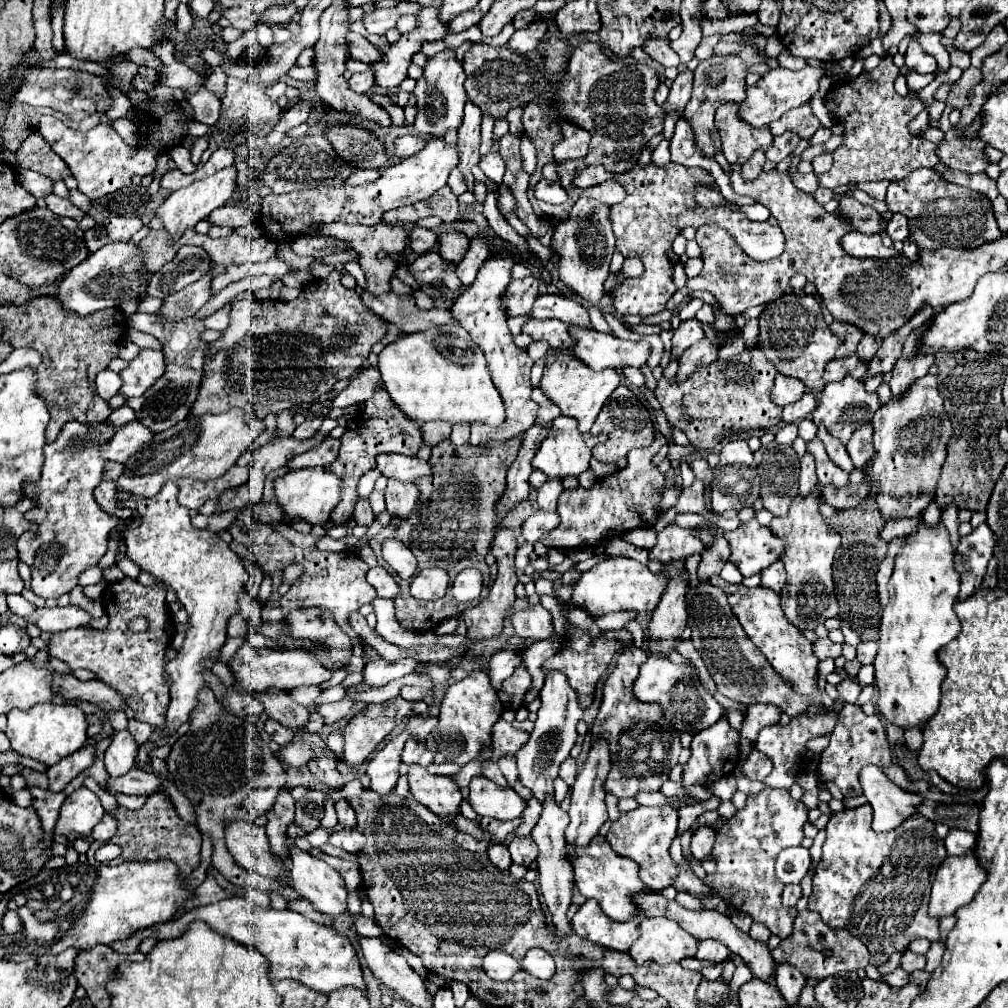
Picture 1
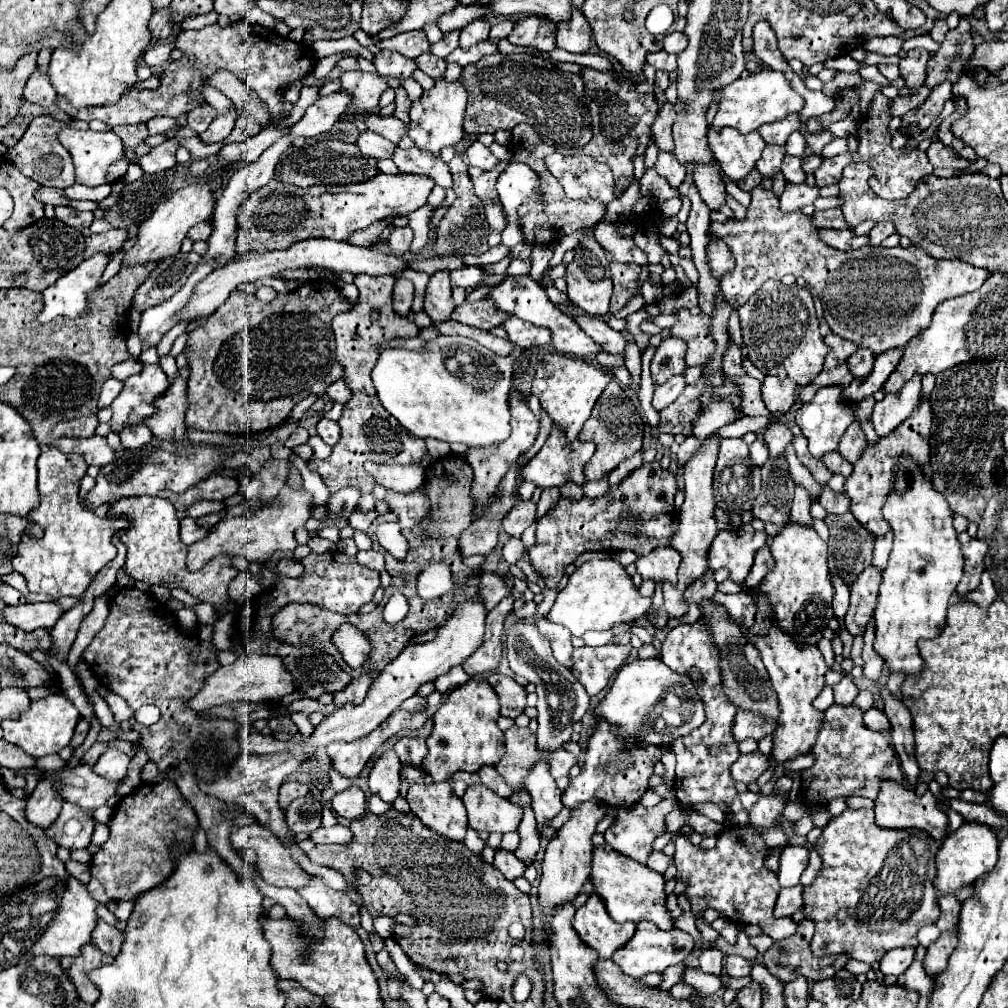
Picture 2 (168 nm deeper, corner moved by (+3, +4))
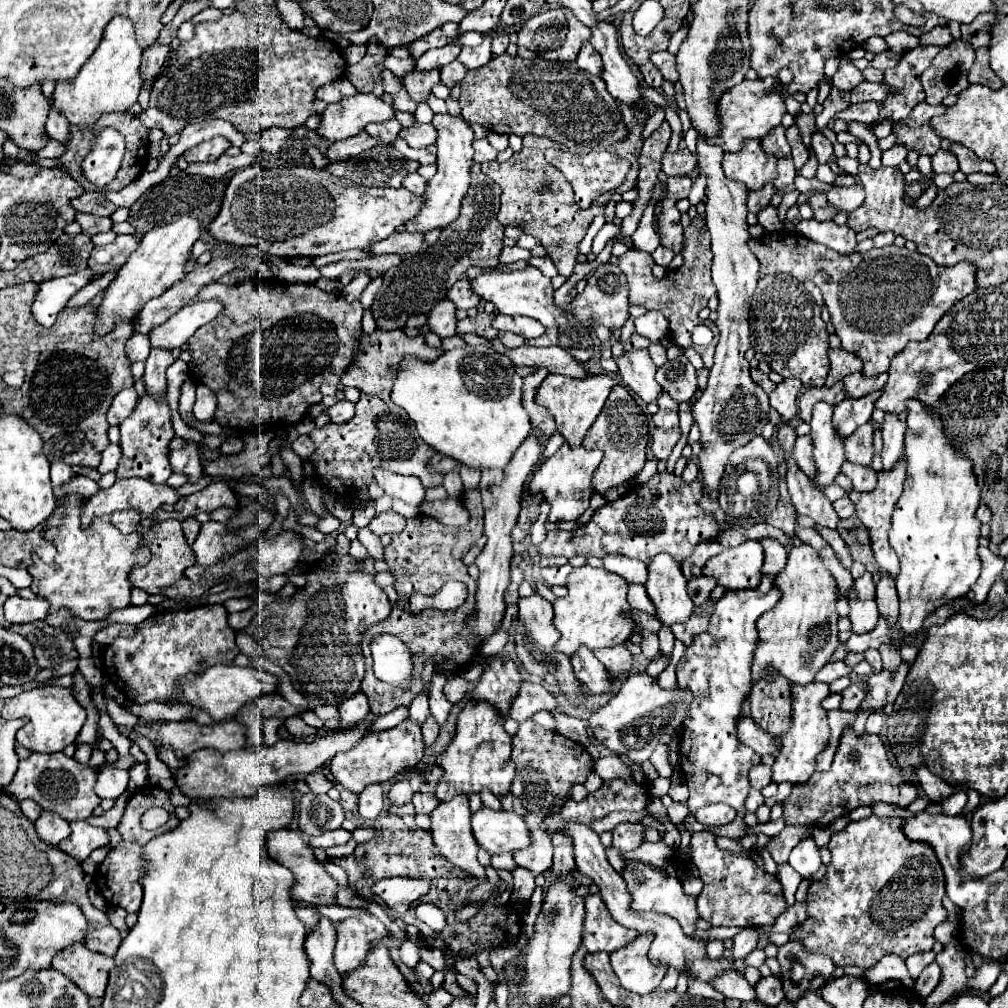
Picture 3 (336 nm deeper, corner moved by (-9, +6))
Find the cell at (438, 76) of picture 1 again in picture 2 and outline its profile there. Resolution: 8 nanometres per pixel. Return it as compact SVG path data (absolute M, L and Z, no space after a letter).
M438 79L436 85L430 91L424 91L422 99L412 105L410 109L410 133L408 137L416 143L418 149L424 149L432 153L434 157L440 157L440 151L444 147L456 145L464 137L462 129L462 119L464 119L464 109L466 109L466 91L464 87L456 83L446 83L444 79Z

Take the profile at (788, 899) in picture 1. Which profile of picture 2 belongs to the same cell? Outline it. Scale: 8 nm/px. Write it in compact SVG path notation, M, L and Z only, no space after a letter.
M802 885L782 889L774 909L776 917L792 917L798 909L802 909Z

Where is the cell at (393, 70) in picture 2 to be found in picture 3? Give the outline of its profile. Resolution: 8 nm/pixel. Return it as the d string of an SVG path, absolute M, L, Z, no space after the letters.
M414 65L414 69L404 75L404 85L406 85L410 97L412 97L416 103L424 101L424 99L428 97L430 89L432 89L438 81L440 81L440 67L424 73L424 71L420 71L420 69Z

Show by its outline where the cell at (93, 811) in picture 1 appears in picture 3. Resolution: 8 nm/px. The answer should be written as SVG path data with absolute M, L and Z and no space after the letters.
M78 819L78 821L70 821L72 833L70 837L60 841L60 849L72 857L76 857L78 861L84 861L94 849L108 845L110 835L106 829L102 827L94 827L90 825L86 819Z

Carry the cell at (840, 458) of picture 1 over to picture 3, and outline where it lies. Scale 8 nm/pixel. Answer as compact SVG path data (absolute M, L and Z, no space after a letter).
M844 461L842 473L854 483L856 491L872 491L876 487L876 471L872 467L860 467L856 463Z

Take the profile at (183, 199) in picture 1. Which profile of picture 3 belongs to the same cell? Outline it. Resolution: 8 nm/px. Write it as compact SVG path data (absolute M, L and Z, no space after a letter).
M180 215L176 221L160 225L150 229L144 237L140 247L128 257L128 261L120 267L116 273L116 279L110 283L102 305L98 307L100 319L96 323L96 333L104 335L108 333L116 319L134 319L140 313L140 307L148 301L154 299L156 295L162 295L172 283L180 281L184 277L184 267L190 259L192 245L202 233L202 223L194 215Z

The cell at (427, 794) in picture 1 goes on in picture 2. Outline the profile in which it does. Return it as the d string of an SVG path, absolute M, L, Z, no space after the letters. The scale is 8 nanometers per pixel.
M450 783L410 785L406 795L412 813L434 833L450 841L466 837L466 809L460 797L454 795Z

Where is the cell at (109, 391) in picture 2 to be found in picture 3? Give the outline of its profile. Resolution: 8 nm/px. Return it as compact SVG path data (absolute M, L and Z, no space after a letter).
M126 387L124 391L120 391L110 409L108 409L108 423L110 425L120 425L122 419L126 419L130 413L132 413L132 407L136 405L136 399L138 399L138 393L134 387Z

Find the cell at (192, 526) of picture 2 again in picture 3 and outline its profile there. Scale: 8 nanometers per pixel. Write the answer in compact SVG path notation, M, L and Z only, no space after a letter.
M186 519L184 523L182 523L182 529L184 529L184 535L186 535L186 541L192 545L194 543L194 539L196 539L196 535L198 535L198 531L200 531L200 523L196 521L196 519Z

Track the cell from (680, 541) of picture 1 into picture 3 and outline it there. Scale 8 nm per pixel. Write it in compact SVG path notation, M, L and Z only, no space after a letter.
M658 553L648 563L646 591L656 605L656 619L664 625L684 623L684 619L694 611L682 565L668 553Z

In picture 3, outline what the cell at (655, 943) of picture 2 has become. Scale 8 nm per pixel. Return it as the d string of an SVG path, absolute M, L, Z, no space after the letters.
M644 933L644 935L638 935L638 939L634 943L630 943L628 947L610 953L612 969L618 975L620 985L624 989L644 995L644 993L654 991L660 985L660 981L664 979L666 967L654 965L648 959L652 941L654 941L654 935Z

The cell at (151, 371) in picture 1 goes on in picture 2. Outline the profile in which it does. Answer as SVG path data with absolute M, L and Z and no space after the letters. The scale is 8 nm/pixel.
M144 365L138 375L128 377L120 397L110 405L112 431L120 433L122 429L138 425L144 417L156 413L156 409L152 409L152 401L156 401L164 389L168 389L168 379L158 365Z

